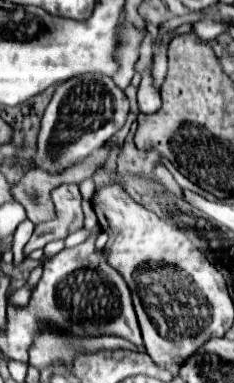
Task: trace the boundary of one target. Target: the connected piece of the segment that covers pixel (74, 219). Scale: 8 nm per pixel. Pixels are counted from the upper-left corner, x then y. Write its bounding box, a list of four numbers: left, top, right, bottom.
[26,185,84,253]

